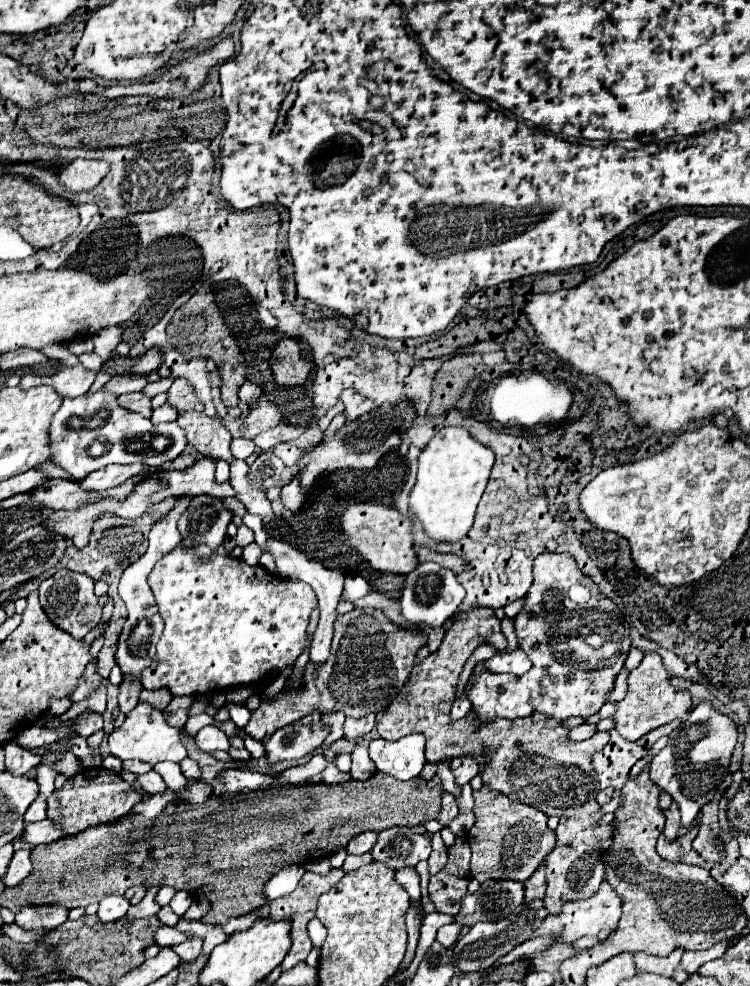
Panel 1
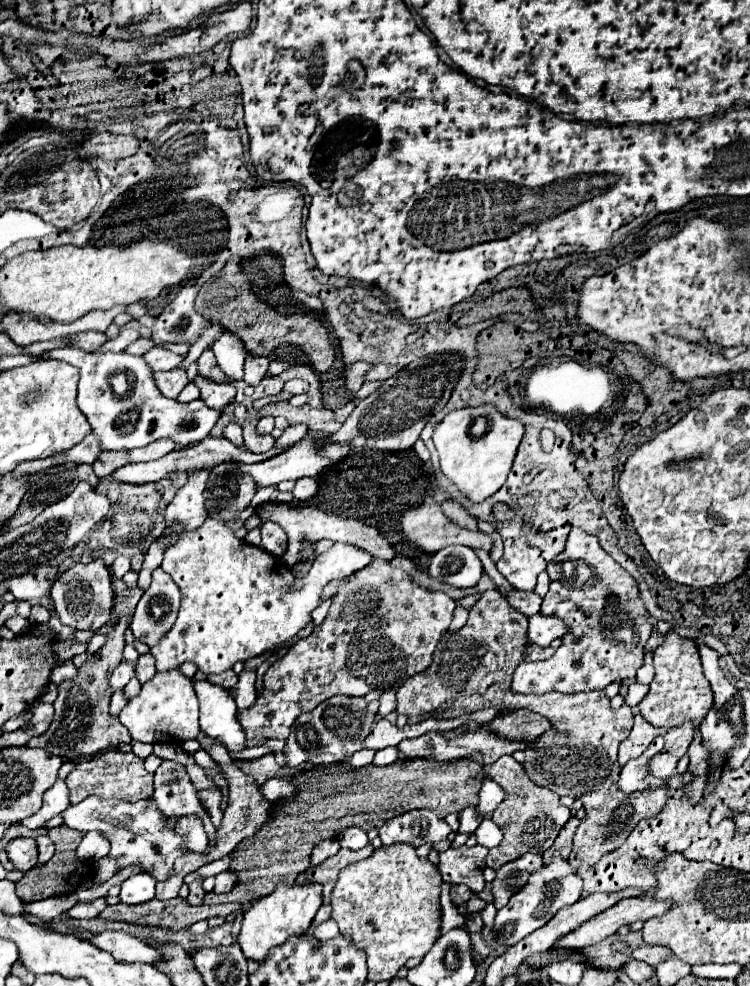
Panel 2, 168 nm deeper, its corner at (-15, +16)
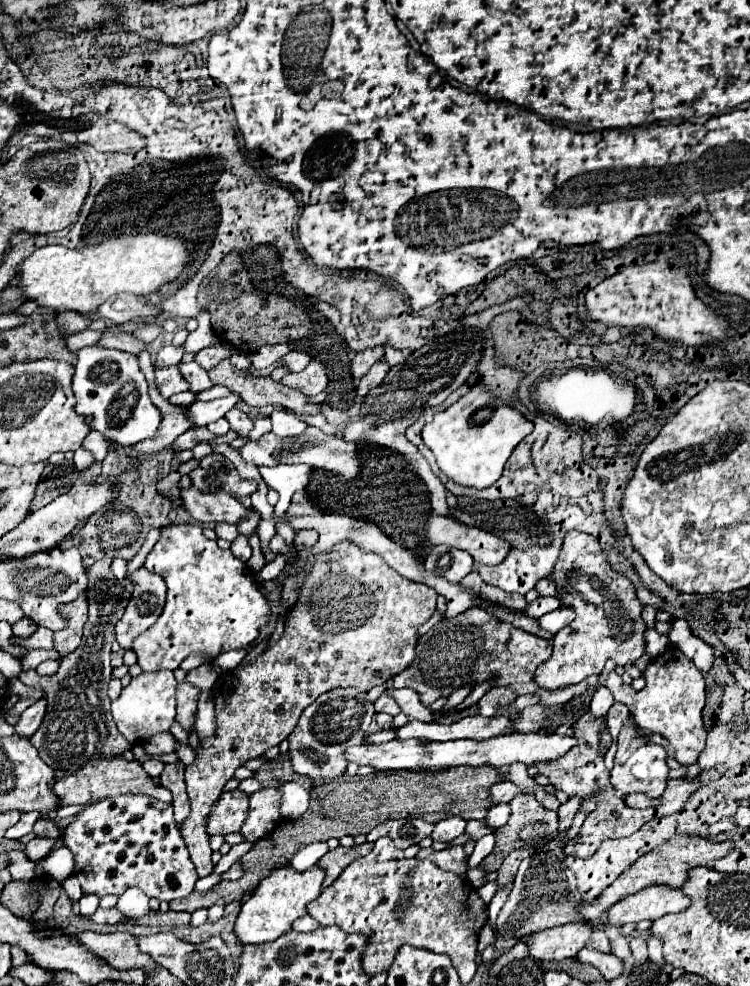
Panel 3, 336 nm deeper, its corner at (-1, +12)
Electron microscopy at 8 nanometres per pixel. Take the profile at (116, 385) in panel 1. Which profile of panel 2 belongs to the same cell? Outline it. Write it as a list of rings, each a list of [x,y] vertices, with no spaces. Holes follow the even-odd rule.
[[[156,346],[152,348],[150,352],[144,354],[144,360],[152,366],[154,372],[160,372],[160,370],[174,370],[178,368],[182,362],[184,362],[186,356],[180,356],[180,354],[174,354],[162,346]]]

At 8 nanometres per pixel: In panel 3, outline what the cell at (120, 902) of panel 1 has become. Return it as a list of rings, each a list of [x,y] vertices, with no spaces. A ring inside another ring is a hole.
[[[128,888],[124,894],[118,896],[118,904],[116,908],[128,916],[128,918],[138,918],[138,916],[144,916],[144,912],[150,910],[148,906],[148,896],[138,890],[138,888]]]

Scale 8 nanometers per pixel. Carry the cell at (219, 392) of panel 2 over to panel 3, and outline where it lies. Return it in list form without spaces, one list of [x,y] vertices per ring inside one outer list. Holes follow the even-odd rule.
[[[188,362],[188,364],[180,364],[178,368],[180,368],[184,380],[190,384],[190,390],[192,390],[194,394],[200,394],[200,392],[212,388],[212,382],[210,382],[210,378],[208,378],[208,372],[206,372],[204,368],[200,368],[198,364]]]

